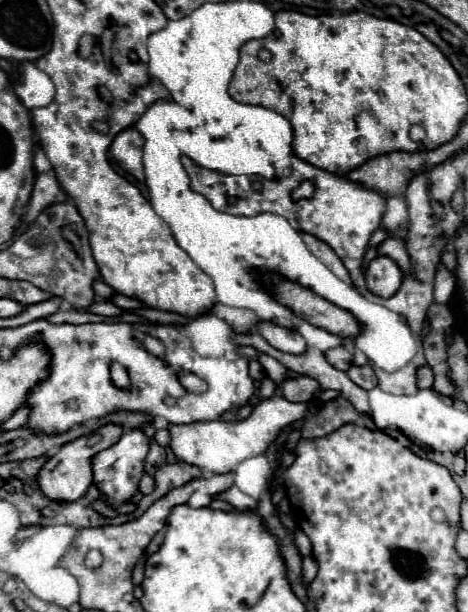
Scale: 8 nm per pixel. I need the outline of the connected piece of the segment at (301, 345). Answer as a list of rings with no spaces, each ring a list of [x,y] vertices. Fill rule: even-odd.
[[[257,322],[255,328],[277,350],[283,350],[283,352],[289,352],[289,354],[301,354],[307,348],[305,340],[301,338],[301,334],[297,330],[283,328],[275,322]]]

